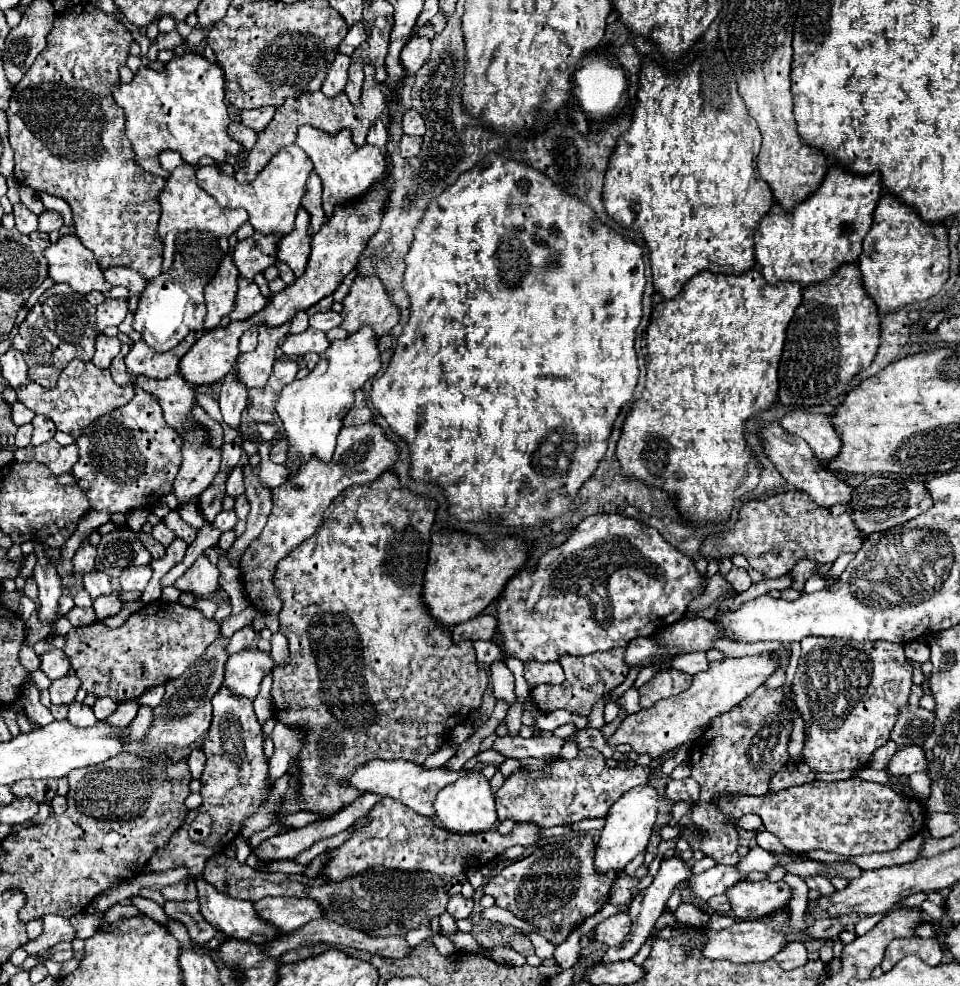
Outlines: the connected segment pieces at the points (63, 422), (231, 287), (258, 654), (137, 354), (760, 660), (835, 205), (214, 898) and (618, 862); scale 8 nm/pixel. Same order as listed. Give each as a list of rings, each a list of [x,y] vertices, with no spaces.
[[[74,359],[68,367],[62,369],[56,387],[46,389],[46,387],[38,387],[38,383],[30,381],[30,383],[18,387],[16,395],[18,395],[18,401],[24,403],[28,409],[32,409],[36,415],[44,415],[46,419],[54,421],[58,431],[70,433],[74,439],[78,439],[78,435],[82,435],[82,431],[86,427],[90,427],[90,423],[94,423],[94,419],[130,403],[130,399],[134,397],[134,389],[116,385],[112,381],[108,369],[98,369],[90,361],[86,363],[86,361]]]
[[[226,255],[222,263],[218,265],[218,273],[208,281],[204,289],[206,297],[206,329],[214,329],[224,315],[228,315],[234,309],[234,297],[238,291],[238,269],[232,263],[232,259]]]
[[[244,649],[232,655],[226,663],[224,687],[230,687],[234,695],[254,699],[260,691],[262,677],[272,669],[272,657],[258,649]]]
[[[190,333],[178,347],[166,353],[156,353],[144,341],[138,341],[130,347],[124,363],[130,375],[150,377],[150,379],[168,379],[170,375],[180,373],[180,359],[188,353],[188,349],[196,343],[198,333]]]
[[[776,653],[714,661],[710,663],[708,671],[694,675],[694,683],[682,695],[662,699],[648,709],[640,709],[638,713],[628,715],[618,725],[616,733],[608,739],[608,745],[628,743],[636,753],[648,753],[658,759],[678,745],[698,739],[700,733],[708,727],[710,719],[730,711],[734,705],[754,693],[756,687],[760,687],[778,669],[778,663],[780,659]]]
[[[830,167],[822,185],[796,209],[786,213],[778,205],[756,227],[756,263],[766,283],[796,281],[802,287],[830,279],[842,265],[856,263],[862,253],[862,241],[872,227],[872,213],[882,197],[878,173],[856,177]]]
[[[200,877],[196,879],[196,887],[198,901],[202,905],[202,917],[212,927],[218,927],[218,931],[222,931],[226,937],[238,941],[252,941],[258,945],[264,943],[266,939],[274,939],[280,933],[258,919],[252,901],[222,895]]]
[[[638,785],[630,789],[612,805],[612,809],[606,815],[606,825],[602,829],[602,835],[596,843],[594,865],[598,873],[608,873],[608,871],[620,873],[624,871],[626,863],[630,863],[636,855],[646,851],[656,821],[656,811],[658,811],[658,793],[650,785]]]

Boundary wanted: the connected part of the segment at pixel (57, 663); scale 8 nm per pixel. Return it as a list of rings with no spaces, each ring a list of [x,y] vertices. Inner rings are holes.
[[[52,649],[40,657],[40,669],[48,675],[48,679],[60,679],[68,675],[70,661],[66,659],[66,653],[62,649]]]

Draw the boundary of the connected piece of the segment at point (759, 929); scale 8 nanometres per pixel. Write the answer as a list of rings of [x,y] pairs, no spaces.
[[[736,921],[730,929],[724,931],[708,929],[702,955],[706,955],[706,959],[726,959],[732,963],[762,963],[772,959],[786,943],[788,939],[780,931],[768,927],[762,921]]]

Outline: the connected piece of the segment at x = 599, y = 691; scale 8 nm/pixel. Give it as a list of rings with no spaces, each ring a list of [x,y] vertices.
[[[618,647],[614,651],[606,651],[606,653],[594,653],[594,655],[586,655],[582,659],[574,659],[574,657],[562,657],[560,665],[566,673],[566,681],[560,685],[538,685],[532,689],[532,699],[536,701],[538,709],[548,713],[548,711],[556,711],[556,709],[566,709],[574,715],[588,715],[590,709],[604,699],[614,687],[618,687],[628,673],[628,667],[622,659],[624,649]]]

